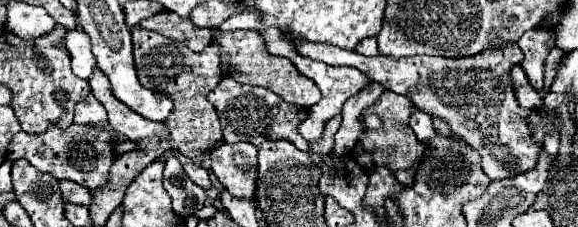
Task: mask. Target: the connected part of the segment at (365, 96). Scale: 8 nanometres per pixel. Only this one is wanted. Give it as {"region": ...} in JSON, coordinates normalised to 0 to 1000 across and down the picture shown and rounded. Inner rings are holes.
{"region":[[[647,361],[647,370],[633,379],[633,388],[626,388],[616,423],[599,441],[599,458],[592,476],[592,537],[580,595],[574,652],[580,683],[593,687],[611,661],[619,626],[619,599],[626,590],[623,511],[626,511],[630,476],[644,467],[661,405],[664,405],[664,388]]]}

